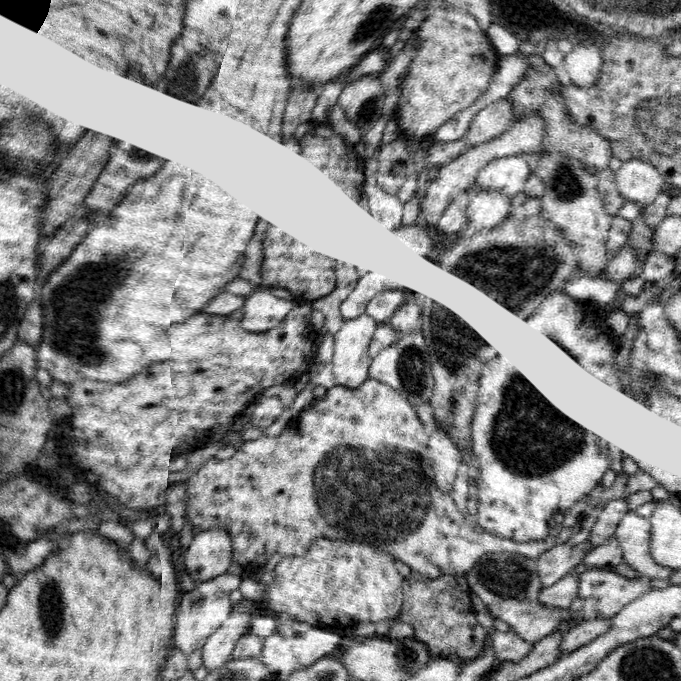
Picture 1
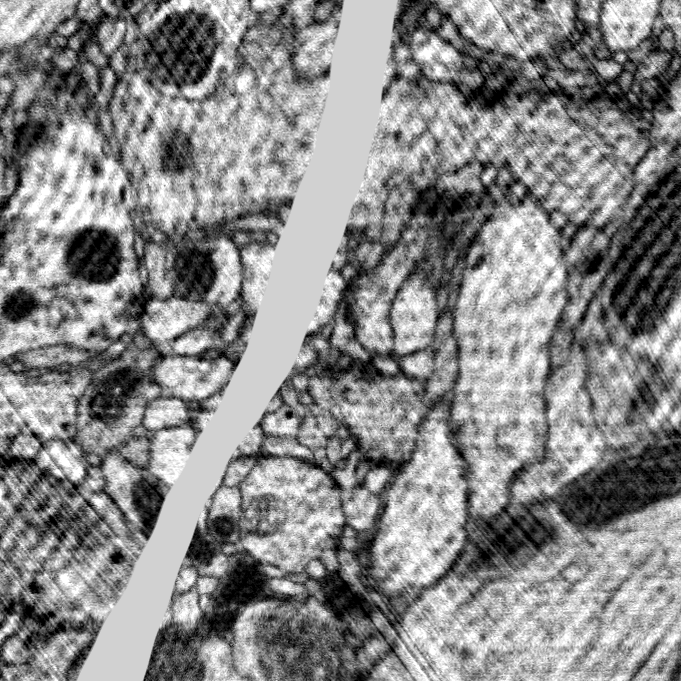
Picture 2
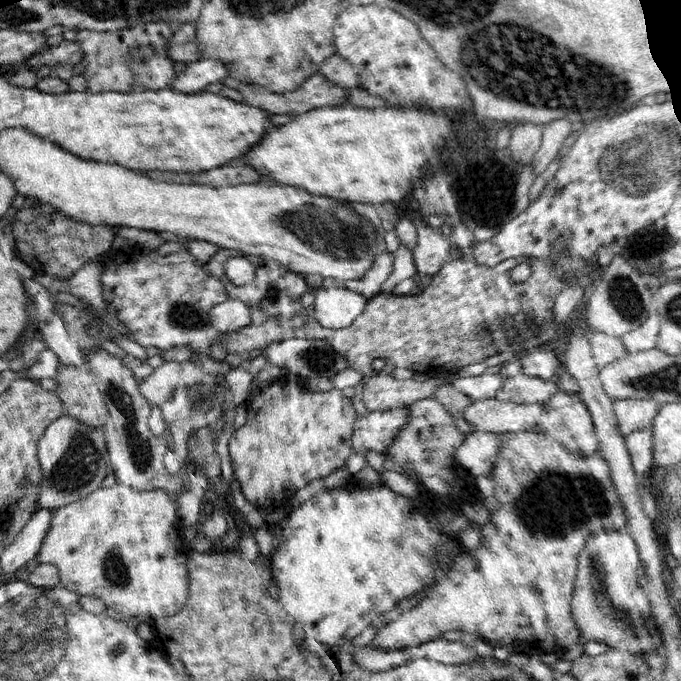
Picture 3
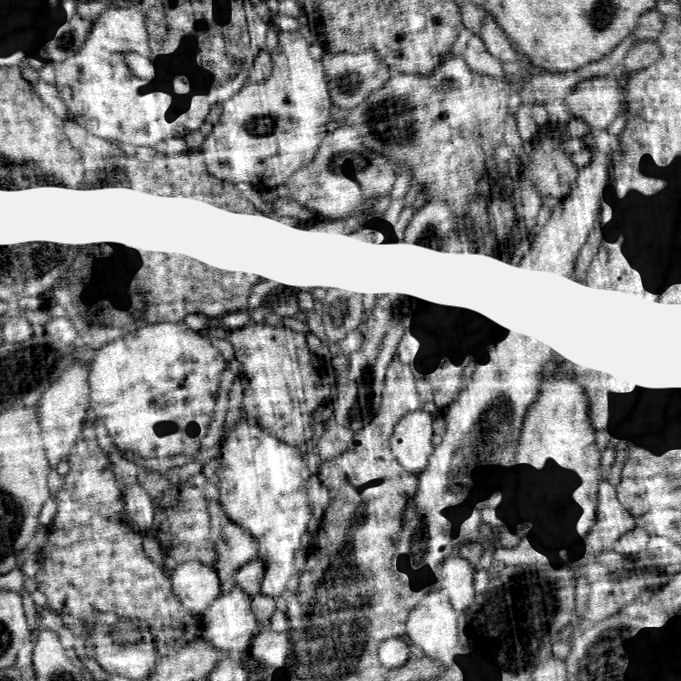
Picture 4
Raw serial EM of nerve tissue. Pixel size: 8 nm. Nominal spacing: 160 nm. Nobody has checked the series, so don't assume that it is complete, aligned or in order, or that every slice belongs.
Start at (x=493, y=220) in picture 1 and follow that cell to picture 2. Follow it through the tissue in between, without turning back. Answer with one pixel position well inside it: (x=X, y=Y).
(x=170, y=412)

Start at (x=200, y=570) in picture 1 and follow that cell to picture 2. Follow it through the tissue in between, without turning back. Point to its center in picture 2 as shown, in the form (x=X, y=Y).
(x=319, y=47)

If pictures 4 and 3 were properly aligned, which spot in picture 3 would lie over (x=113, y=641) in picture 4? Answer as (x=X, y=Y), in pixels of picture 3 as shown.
(x=613, y=550)

